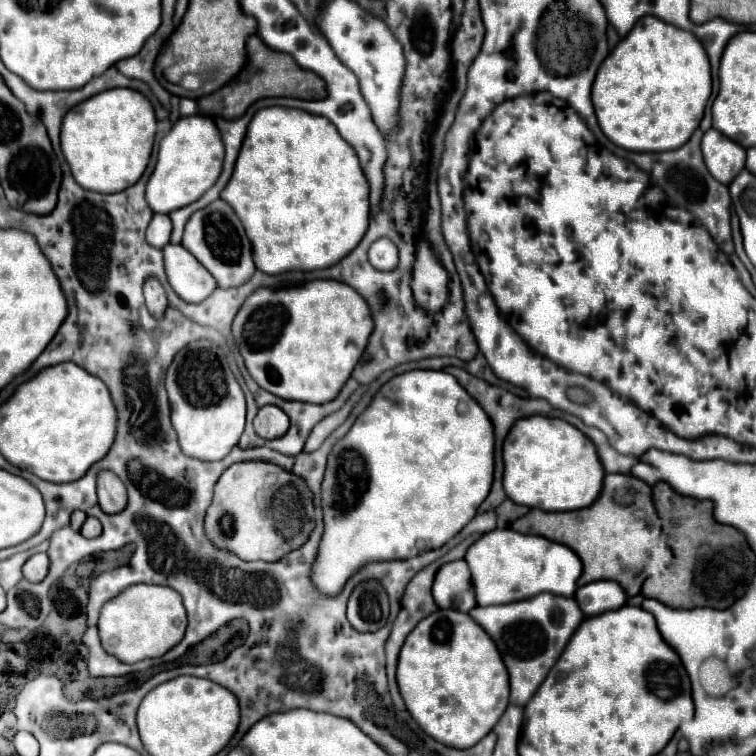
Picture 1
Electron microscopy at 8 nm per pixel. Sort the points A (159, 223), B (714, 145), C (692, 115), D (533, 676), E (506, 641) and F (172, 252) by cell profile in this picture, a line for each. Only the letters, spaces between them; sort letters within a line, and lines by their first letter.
A
B
C
D E
F

